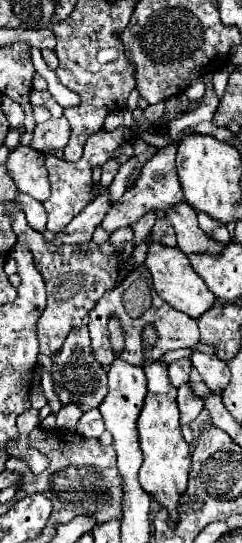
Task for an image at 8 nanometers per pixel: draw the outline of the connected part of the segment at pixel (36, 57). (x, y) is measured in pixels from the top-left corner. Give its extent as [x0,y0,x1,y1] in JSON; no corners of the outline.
[33,49,79,109]

